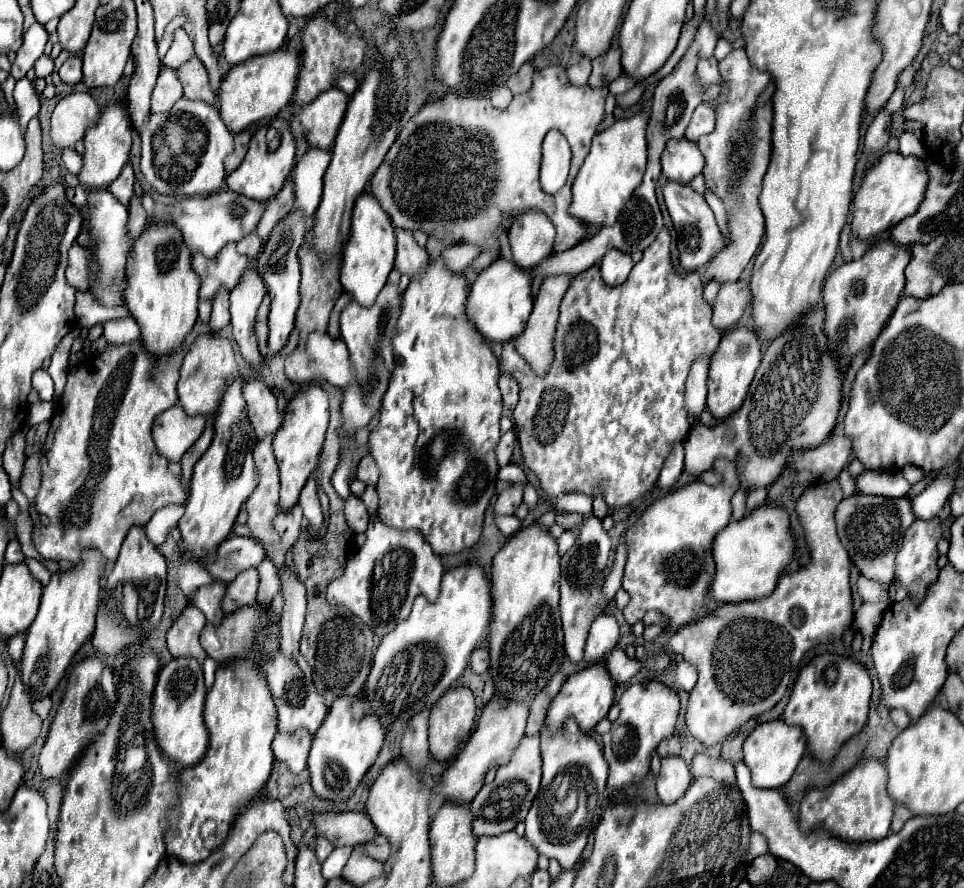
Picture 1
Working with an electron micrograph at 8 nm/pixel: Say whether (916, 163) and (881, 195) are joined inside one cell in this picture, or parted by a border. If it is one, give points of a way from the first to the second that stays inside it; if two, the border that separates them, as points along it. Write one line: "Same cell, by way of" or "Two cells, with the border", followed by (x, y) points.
Same cell, by way of (877, 191)

